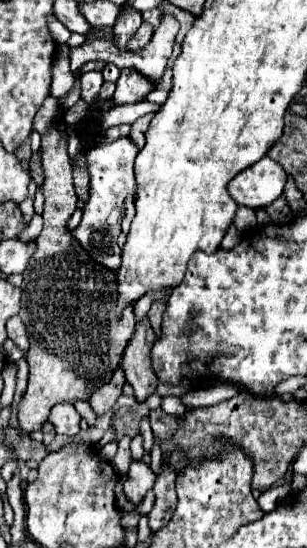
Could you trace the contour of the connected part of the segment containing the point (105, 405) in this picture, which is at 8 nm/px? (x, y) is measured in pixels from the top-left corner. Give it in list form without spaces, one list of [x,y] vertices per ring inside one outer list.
[[[120,367],[120,369],[116,369],[116,373],[112,375],[110,383],[108,383],[108,385],[102,385],[102,387],[92,395],[92,399],[88,401],[90,407],[92,407],[92,411],[94,411],[96,415],[108,413],[108,411],[114,407],[116,399],[122,395],[122,385],[124,385],[124,373],[122,373],[122,367]]]

